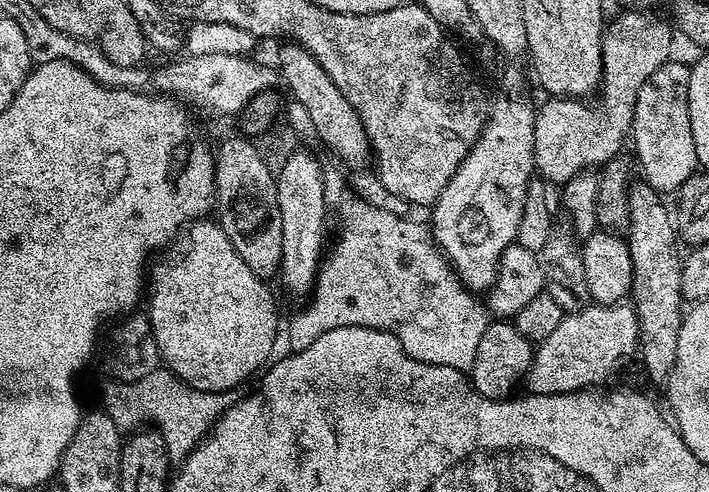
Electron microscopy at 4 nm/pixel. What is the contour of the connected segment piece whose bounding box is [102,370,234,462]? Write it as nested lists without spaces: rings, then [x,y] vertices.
[[[157,370],[129,384],[108,382],[104,388],[102,408],[121,430],[154,426],[155,431],[162,434],[169,457],[180,462],[200,445],[200,441],[212,431],[216,421],[233,403],[232,392],[198,390],[172,372]]]

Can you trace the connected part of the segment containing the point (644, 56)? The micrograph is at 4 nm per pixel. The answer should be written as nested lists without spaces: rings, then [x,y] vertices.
[[[624,10],[621,16],[607,21],[602,38],[602,66],[604,75],[600,81],[598,97],[600,108],[591,108],[588,102],[580,98],[548,98],[544,105],[536,108],[534,122],[534,162],[536,172],[544,175],[552,184],[563,186],[575,176],[587,173],[589,170],[599,169],[609,160],[617,159],[620,143],[629,139],[632,131],[635,102],[638,92],[648,78],[660,66],[670,60],[672,52],[672,34],[674,28],[666,19],[655,16],[652,10]]]

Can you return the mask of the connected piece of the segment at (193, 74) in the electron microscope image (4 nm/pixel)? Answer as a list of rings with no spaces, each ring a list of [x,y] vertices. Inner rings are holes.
[[[208,54],[189,55],[184,58],[184,60],[169,61],[172,63],[160,67],[156,72],[153,71],[152,84],[156,86],[154,88],[158,92],[172,95],[184,89],[188,94],[208,96],[213,106],[226,114],[234,114],[243,107],[246,108],[257,94],[271,89],[271,84],[277,83],[278,80],[277,71],[273,67],[266,68],[243,55]]]

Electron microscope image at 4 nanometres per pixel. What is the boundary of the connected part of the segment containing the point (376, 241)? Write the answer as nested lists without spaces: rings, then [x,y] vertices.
[[[339,167],[336,168],[324,168],[324,203],[340,215],[340,233],[316,277],[316,286],[310,296],[312,302],[304,313],[294,317],[288,324],[287,349],[292,352],[306,350],[330,330],[350,326],[377,328],[394,334],[410,358],[438,366],[471,369],[478,354],[478,342],[482,342],[482,334],[486,334],[490,323],[486,308],[484,313],[483,306],[476,301],[479,299],[460,281],[455,268],[448,263],[448,257],[433,240],[431,227],[427,223],[419,224],[408,216],[399,216],[388,208],[379,208],[355,196],[344,185],[345,173]]]

